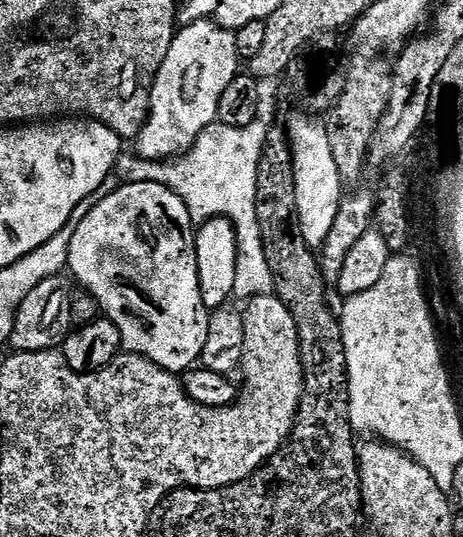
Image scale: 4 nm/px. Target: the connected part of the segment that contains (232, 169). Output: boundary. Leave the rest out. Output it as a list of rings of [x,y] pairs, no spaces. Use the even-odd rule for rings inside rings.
[[[219,121],[202,129],[198,133],[191,148],[183,155],[171,161],[157,161],[154,159],[142,159],[132,153],[121,154],[114,168],[115,178],[120,178],[124,183],[157,183],[168,187],[186,205],[189,220],[207,221],[210,219],[225,218],[234,224],[236,231],[236,290],[237,296],[251,297],[254,295],[270,295],[274,292],[274,281],[270,277],[269,266],[266,265],[266,257],[260,240],[260,230],[256,224],[254,210],[254,184],[258,178],[256,166],[260,163],[260,155],[265,147],[260,143],[260,131],[256,127],[248,126],[248,131],[228,131],[230,125],[222,125]]]

